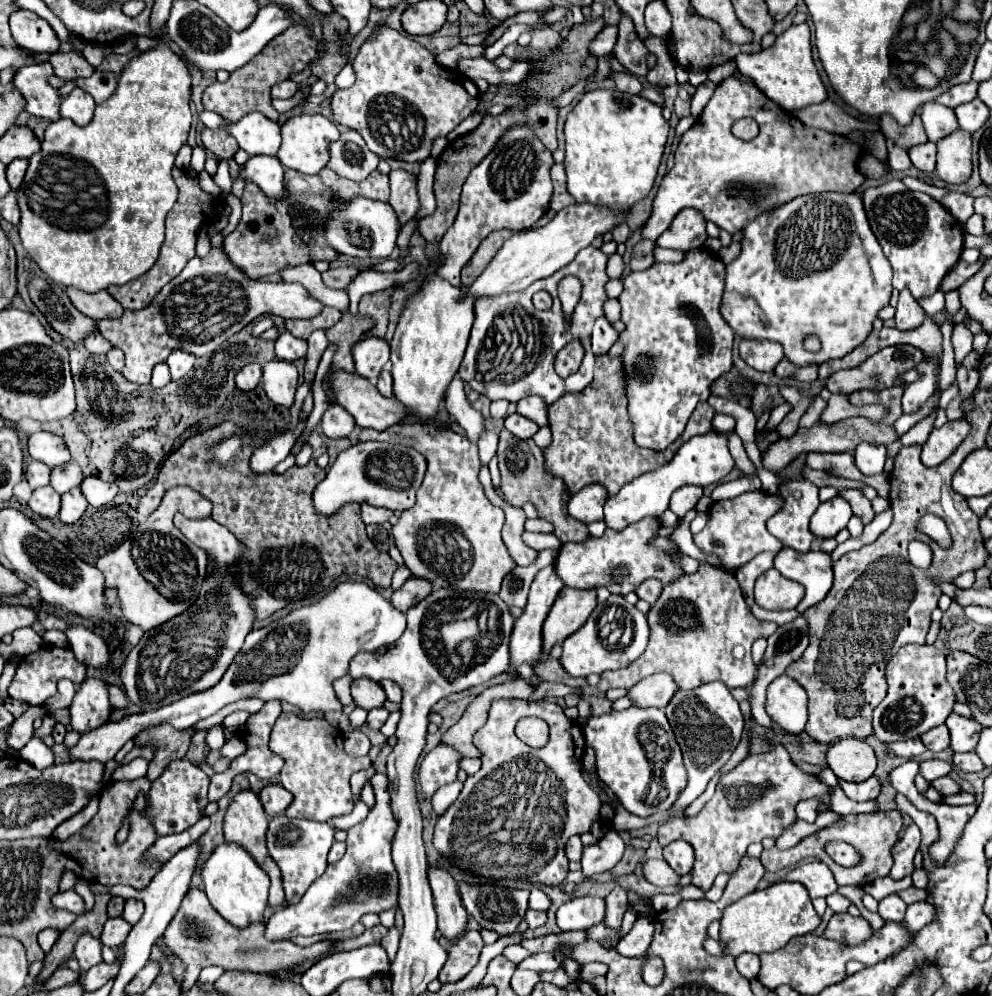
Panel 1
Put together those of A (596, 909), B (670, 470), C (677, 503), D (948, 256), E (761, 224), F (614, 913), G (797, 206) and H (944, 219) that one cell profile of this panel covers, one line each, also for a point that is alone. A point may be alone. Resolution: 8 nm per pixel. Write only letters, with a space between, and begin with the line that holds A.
A
B
C
D H
E G
F

